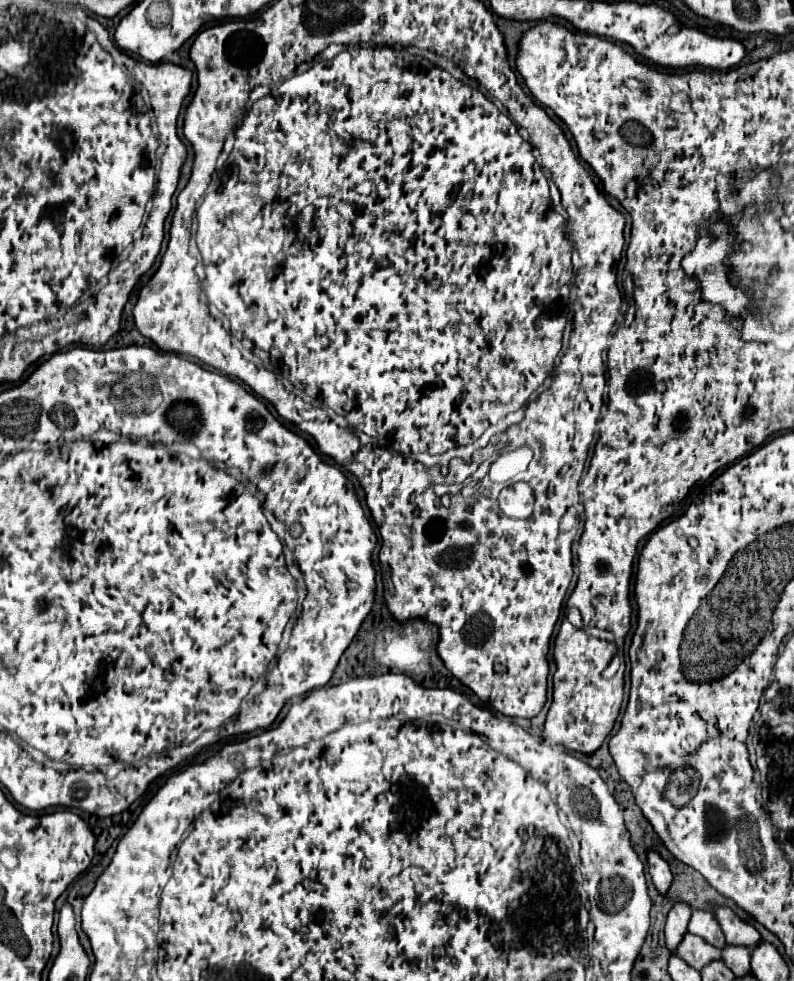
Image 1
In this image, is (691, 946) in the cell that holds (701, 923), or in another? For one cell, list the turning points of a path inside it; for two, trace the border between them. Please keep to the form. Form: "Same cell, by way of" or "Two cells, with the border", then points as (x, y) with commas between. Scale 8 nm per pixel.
Two cells, with the border (688, 932), (704, 939), (710, 946), (721, 950)

